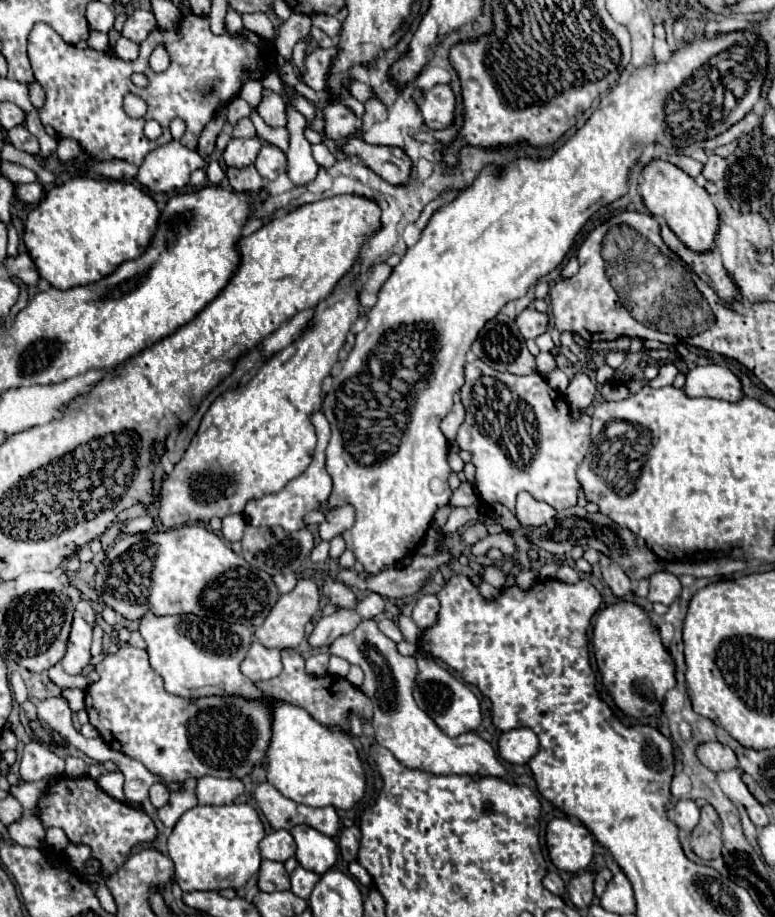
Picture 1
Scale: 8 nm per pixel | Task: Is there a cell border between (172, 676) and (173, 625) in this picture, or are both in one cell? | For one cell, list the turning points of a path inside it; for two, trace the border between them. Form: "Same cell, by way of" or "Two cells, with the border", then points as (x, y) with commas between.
Same cell, by way of (170, 651)

